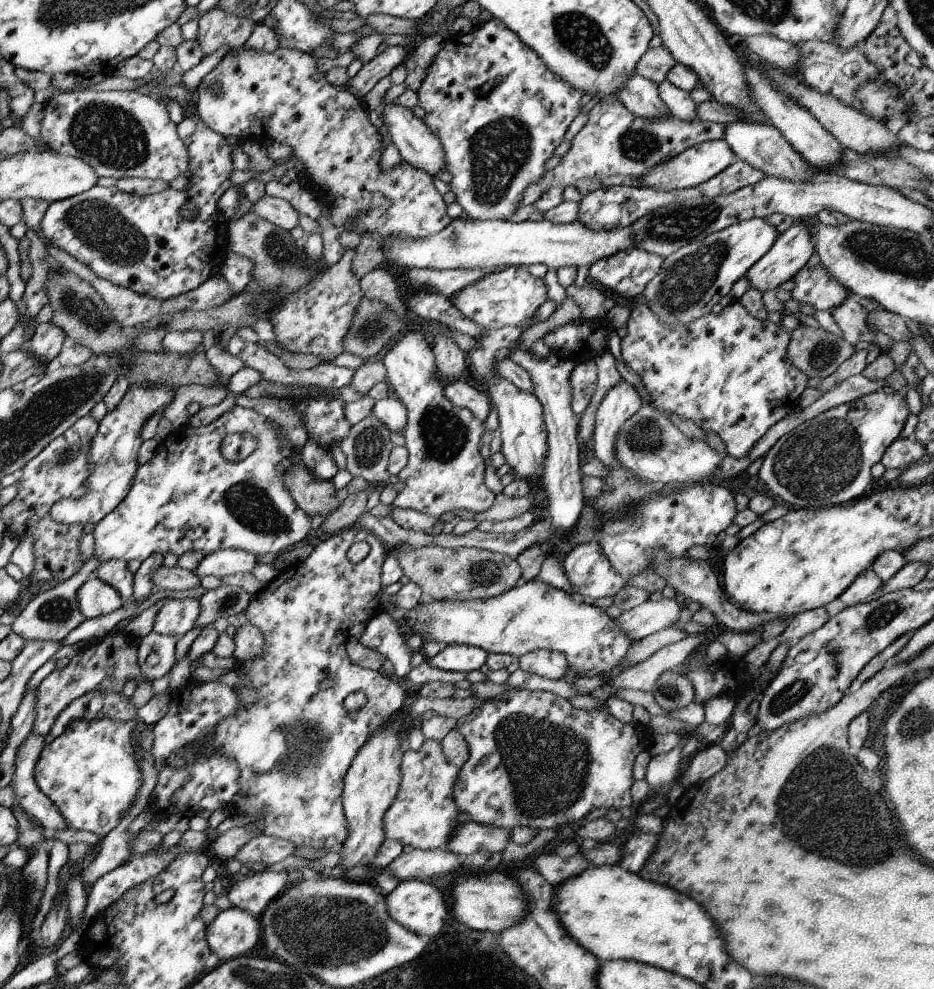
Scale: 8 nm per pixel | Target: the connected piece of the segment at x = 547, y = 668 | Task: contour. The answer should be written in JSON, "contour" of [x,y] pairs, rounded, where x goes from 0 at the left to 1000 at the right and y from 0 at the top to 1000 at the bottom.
{"contour":[[[571,657],[556,665],[556,677],[575,681],[586,688],[603,688],[609,671],[605,661],[596,657]]]}

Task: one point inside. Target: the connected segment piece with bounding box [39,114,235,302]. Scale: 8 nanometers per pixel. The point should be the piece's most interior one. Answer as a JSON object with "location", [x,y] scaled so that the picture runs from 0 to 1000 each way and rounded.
{"location":[150,246]}

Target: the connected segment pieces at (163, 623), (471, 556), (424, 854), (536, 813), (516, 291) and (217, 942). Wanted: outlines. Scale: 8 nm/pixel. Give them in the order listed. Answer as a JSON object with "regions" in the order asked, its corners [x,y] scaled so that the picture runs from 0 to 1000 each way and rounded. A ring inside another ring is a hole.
{"regions":[[[[204,605],[179,607],[179,611],[166,623],[164,639],[170,643],[194,645],[209,633],[211,623],[213,623],[213,607]]],[[[468,550],[451,554],[451,556],[436,556],[425,560],[425,556],[421,558],[425,562],[425,570],[431,578],[431,582],[436,582],[442,590],[446,590],[453,599],[455,607],[461,609],[472,609],[472,607],[483,607],[483,609],[496,609],[496,607],[521,607],[526,603],[534,603],[545,599],[547,595],[551,595],[558,588],[558,574],[554,570],[554,566],[549,566],[547,562],[541,560],[528,560],[521,556],[511,556],[511,554],[489,554],[489,556],[481,556],[481,554],[472,554]]],[[[474,857],[470,859],[440,859],[438,863],[427,863],[414,874],[414,882],[423,886],[427,892],[446,888],[457,890],[470,884],[483,884],[496,874],[496,866],[489,866],[485,861],[479,861]]],[[[543,698],[519,708],[513,716],[494,724],[487,730],[487,738],[496,742],[502,754],[502,766],[489,781],[485,811],[491,821],[500,823],[506,831],[532,839],[588,839],[622,829],[633,819],[652,815],[665,821],[678,821],[680,813],[673,805],[673,797],[680,791],[676,785],[678,768],[684,760],[697,756],[701,746],[695,734],[678,730],[665,732],[652,720],[616,718],[609,708],[594,704],[592,700],[566,698]]],[[[545,269],[483,297],[481,305],[496,317],[496,322],[502,322],[517,334],[532,334],[539,330],[564,328],[571,322],[573,313],[586,305],[586,287],[584,283],[566,277],[562,269]]],[[[258,918],[234,920],[219,938],[219,952],[226,965],[237,973],[264,967],[275,950],[279,950],[279,934],[271,924],[260,922]]]]}

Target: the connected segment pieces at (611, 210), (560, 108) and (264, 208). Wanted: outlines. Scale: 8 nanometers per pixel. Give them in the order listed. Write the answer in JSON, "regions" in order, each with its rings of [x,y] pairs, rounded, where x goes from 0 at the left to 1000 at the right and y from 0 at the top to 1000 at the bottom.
{"regions":[[[[785,162],[783,168],[778,168],[776,172],[772,172],[768,178],[763,178],[761,182],[738,190],[738,192],[723,192],[718,194],[718,198],[714,194],[703,194],[697,190],[680,190],[680,188],[652,188],[652,190],[641,190],[633,196],[628,196],[626,200],[622,200],[620,204],[620,212],[618,212],[618,222],[620,226],[624,226],[626,231],[635,233],[635,235],[643,235],[643,233],[658,233],[658,231],[673,231],[678,229],[686,218],[693,218],[695,214],[703,214],[706,210],[712,210],[714,204],[736,204],[736,202],[746,202],[746,200],[768,200],[768,198],[781,198],[798,188],[806,188],[810,186],[815,180],[819,180],[819,176],[815,172],[808,172],[806,168],[802,168],[796,162]]],[[[530,16],[509,24],[500,34],[476,34],[470,49],[446,91],[446,105],[455,111],[453,123],[476,152],[476,168],[483,178],[481,188],[496,216],[504,222],[541,222],[558,208],[562,190],[584,176],[584,162],[588,162],[599,144],[603,144],[611,121],[624,113],[624,109],[620,109],[624,93],[594,77],[584,63]]],[[[286,196],[282,198],[279,204],[275,204],[273,208],[269,208],[269,214],[277,216],[286,224],[290,224],[290,226],[294,226],[294,229],[299,229],[299,231],[303,231],[307,235],[312,235],[316,229],[320,229],[320,224],[318,224],[318,220],[320,220],[318,216],[320,214],[309,204],[290,200]]]]}

